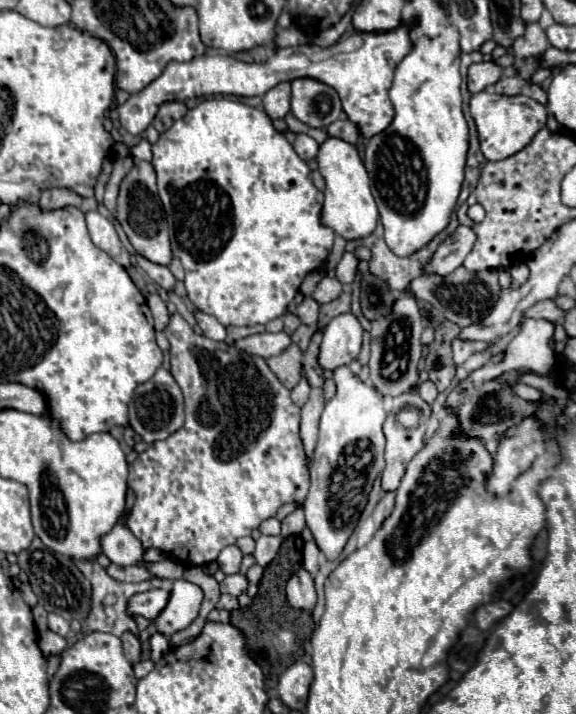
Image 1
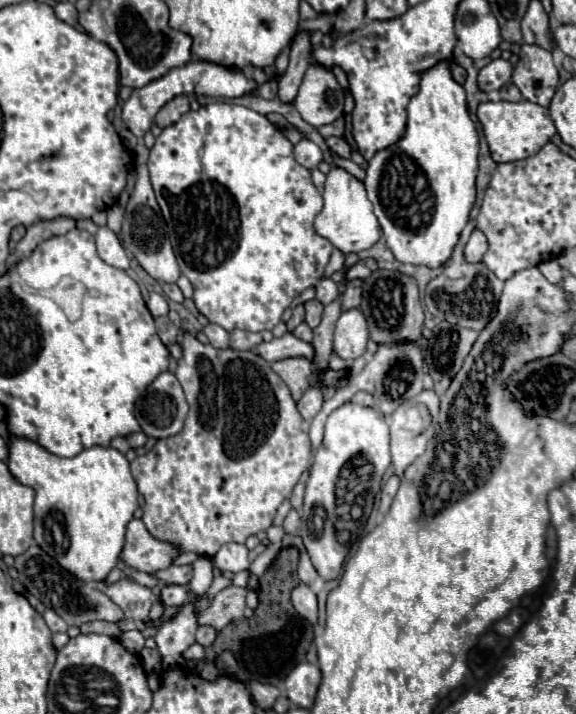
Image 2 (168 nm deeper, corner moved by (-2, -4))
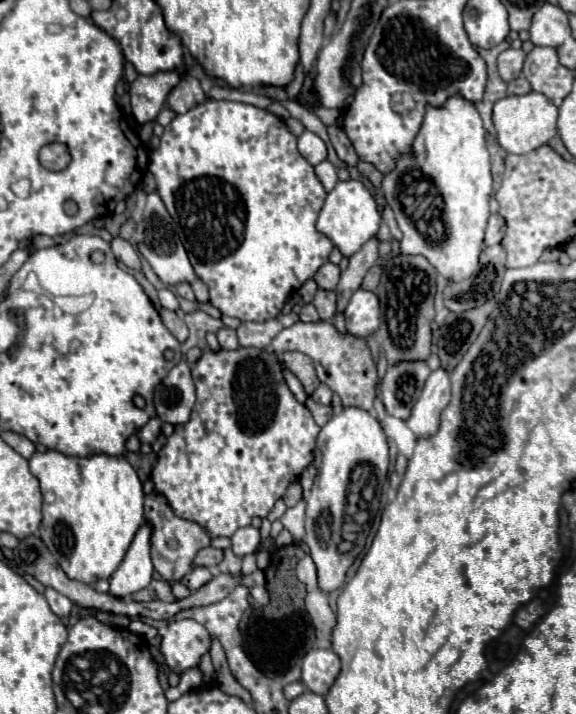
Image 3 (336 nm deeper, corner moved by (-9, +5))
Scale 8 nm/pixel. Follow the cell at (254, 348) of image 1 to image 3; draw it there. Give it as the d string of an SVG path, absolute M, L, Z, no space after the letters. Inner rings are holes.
M296 322L290 328L284 328L274 340L272 348L278 356L288 350L298 350L312 358L316 366L316 374L320 382L328 384L332 392L336 392L344 406L360 406L364 410L372 410L376 398L376 364L370 356L368 344L364 338L352 338L350 334L342 336L336 332L334 324L330 322Z

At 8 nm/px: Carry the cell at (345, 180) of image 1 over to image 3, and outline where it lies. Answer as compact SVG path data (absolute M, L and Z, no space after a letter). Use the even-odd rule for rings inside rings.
M340 180L336 184L336 188L332 192L328 192L328 198L320 210L316 228L322 234L326 234L334 242L334 246L340 248L340 252L344 256L352 256L356 250L360 250L360 246L364 242L368 242L370 238L376 236L380 222L382 222L382 218L380 218L376 200L370 194L370 190L360 180Z

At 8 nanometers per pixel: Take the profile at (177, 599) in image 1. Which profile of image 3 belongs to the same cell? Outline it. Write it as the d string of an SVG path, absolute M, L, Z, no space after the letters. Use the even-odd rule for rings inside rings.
M172 620L164 630L160 648L170 670L174 670L176 674L182 674L188 668L196 668L200 656L210 650L210 636L208 636L208 630L196 620Z

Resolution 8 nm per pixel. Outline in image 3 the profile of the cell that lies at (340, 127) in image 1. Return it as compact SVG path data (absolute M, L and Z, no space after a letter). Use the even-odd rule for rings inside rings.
M330 126L330 128L328 128L328 136L330 136L330 142L332 142L332 146L334 146L336 154L340 156L340 160L344 160L346 164L354 166L354 164L358 162L358 154L356 154L356 150L354 150L352 142L348 140L346 132L344 132L342 128Z

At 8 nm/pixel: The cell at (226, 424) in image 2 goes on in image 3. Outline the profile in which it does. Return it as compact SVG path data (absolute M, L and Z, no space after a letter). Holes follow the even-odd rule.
M220 348L216 352L214 350L202 350L202 356L192 366L192 378L194 378L194 384L196 384L196 404L194 404L194 410L192 410L192 418L188 420L188 424L180 424L180 426L174 428L174 434L168 438L164 448L158 452L158 460L156 460L156 464L150 472L150 480L154 484L154 492L162 494L168 500L168 504L174 510L176 516L200 524L208 532L210 538L218 538L218 536L230 538L238 528L250 526L254 516L266 518L268 512L274 508L276 500L282 498L286 488L300 478L300 474L306 466L310 466L314 462L314 446L316 446L320 426L314 422L308 408L294 398L294 394L290 392L290 388L284 380L282 364L280 364L278 356L268 352L268 350L260 350L260 348L238 348L238 350Z

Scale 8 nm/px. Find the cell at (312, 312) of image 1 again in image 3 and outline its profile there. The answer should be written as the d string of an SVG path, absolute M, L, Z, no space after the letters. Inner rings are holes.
M318 290L312 304L316 306L316 310L320 314L320 320L330 322L332 316L334 316L334 310L336 310L336 294L328 292L328 290Z

